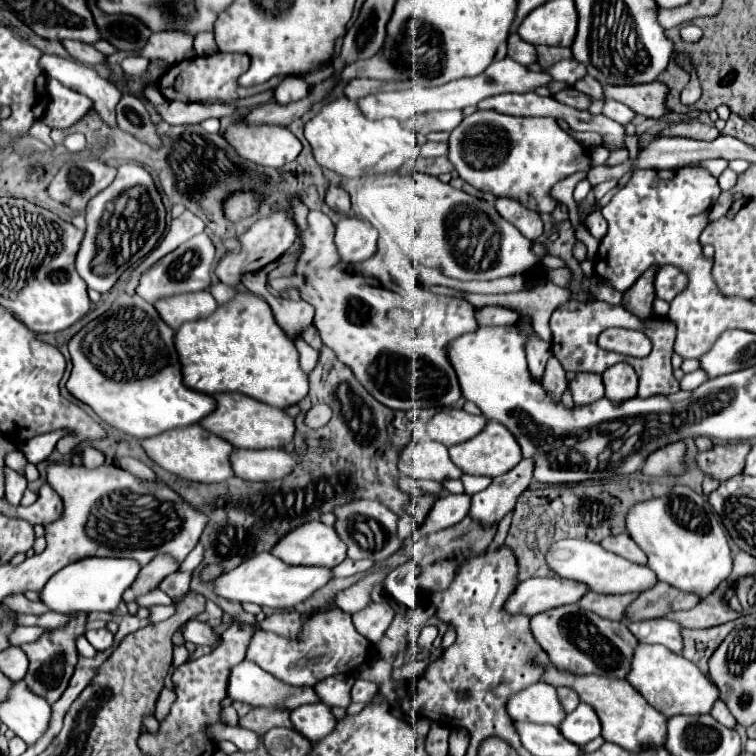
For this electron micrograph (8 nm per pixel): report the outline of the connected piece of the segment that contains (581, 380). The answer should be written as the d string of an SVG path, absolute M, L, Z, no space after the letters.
M578 373L570 383L568 389L572 393L574 405L590 405L592 401L598 401L600 397L604 397L604 385L602 385L602 377L596 373Z

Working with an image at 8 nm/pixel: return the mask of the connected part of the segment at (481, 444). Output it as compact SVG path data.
M486 421L484 431L480 431L476 437L450 447L450 459L454 461L454 465L458 465L462 473L496 477L500 473L508 473L512 465L518 465L518 461L522 459L522 449L518 441L512 437L512 433L504 429L504 425L500 425L498 421Z

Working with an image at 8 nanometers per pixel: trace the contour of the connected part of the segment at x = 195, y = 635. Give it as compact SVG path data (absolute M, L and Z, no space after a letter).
M198 619L184 623L184 625L182 625L182 631L184 631L186 641L192 641L192 643L196 643L196 645L218 647L218 645L220 645L220 641L222 641L222 637L220 637L220 635L216 635L216 633L214 633L214 629L212 629L208 623L198 621Z

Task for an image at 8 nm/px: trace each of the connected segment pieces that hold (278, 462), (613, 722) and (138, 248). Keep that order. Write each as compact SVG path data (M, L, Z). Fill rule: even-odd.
M234 449L232 471L246 481L282 479L294 469L294 459L282 449Z
M552 663L546 665L542 681L554 687L570 687L578 693L582 703L592 705L602 723L602 737L608 743L616 743L628 751L640 751L650 745L662 745L666 739L666 717L650 707L648 701L628 681L616 681L598 675L572 675L568 671L556 669Z
M138 163L118 167L116 179L86 207L86 235L76 257L76 271L90 289L108 293L122 271L146 257L166 227L166 211L150 173Z

